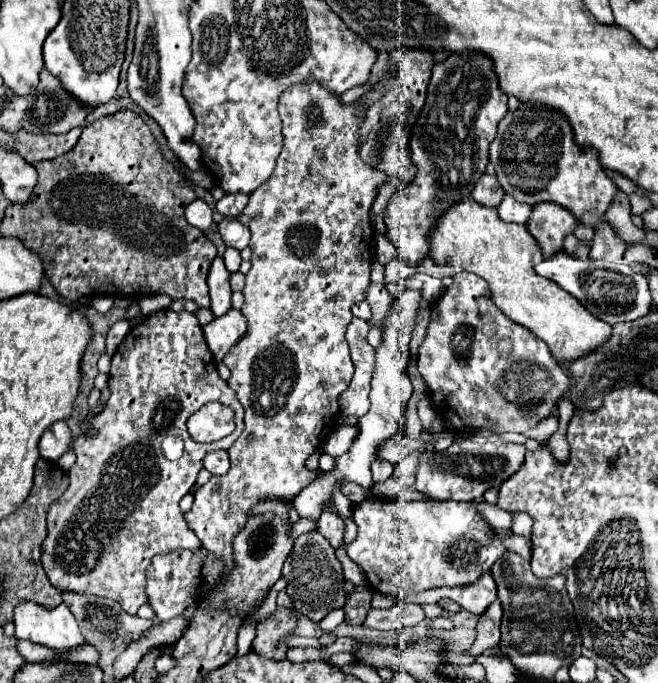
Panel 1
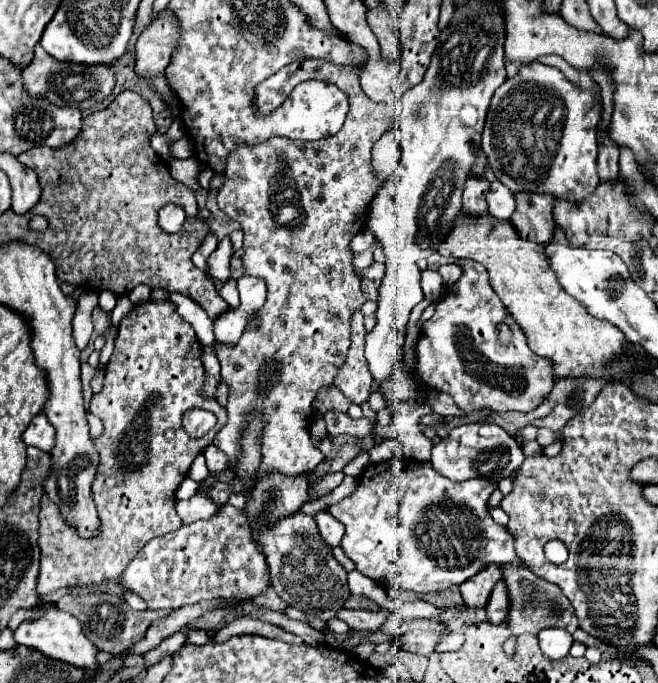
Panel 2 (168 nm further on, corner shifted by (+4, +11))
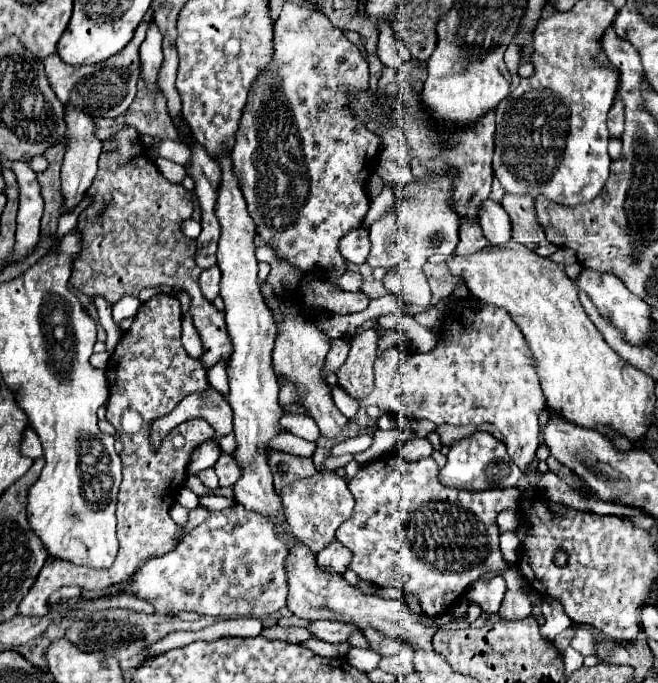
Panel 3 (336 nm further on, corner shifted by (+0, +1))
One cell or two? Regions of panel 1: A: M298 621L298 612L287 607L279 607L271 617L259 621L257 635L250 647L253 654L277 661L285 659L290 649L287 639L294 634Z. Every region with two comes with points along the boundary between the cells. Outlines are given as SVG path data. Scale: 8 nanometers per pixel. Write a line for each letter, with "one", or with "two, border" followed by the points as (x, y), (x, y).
A: one

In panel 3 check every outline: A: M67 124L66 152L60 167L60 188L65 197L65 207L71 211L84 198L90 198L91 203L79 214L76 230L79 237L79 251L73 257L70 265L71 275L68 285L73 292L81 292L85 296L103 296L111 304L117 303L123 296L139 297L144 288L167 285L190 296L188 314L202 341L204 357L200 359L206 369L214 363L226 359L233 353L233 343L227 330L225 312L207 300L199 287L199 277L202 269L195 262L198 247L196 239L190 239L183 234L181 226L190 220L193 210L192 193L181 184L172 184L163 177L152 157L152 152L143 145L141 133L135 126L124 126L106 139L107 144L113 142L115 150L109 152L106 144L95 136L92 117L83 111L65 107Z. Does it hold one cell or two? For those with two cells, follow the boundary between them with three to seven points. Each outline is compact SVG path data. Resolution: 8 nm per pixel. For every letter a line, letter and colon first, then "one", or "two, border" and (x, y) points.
A: two, border (106, 147), (98, 155), (97, 170), (92, 182), (83, 194), (84, 197)

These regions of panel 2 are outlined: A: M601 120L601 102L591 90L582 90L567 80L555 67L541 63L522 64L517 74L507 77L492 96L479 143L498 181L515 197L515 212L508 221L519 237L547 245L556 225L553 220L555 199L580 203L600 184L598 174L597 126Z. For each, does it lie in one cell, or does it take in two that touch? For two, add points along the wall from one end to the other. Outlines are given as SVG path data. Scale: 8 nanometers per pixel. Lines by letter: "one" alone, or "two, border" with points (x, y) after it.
A: two, border (514, 193), (516, 191), (536, 191), (550, 194), (555, 198)

